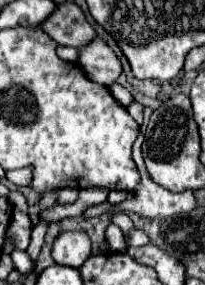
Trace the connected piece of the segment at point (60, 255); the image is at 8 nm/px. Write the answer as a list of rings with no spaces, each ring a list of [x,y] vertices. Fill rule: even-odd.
[[[60,232],[52,246],[52,258],[58,264],[80,268],[92,254],[92,242],[84,232]]]

